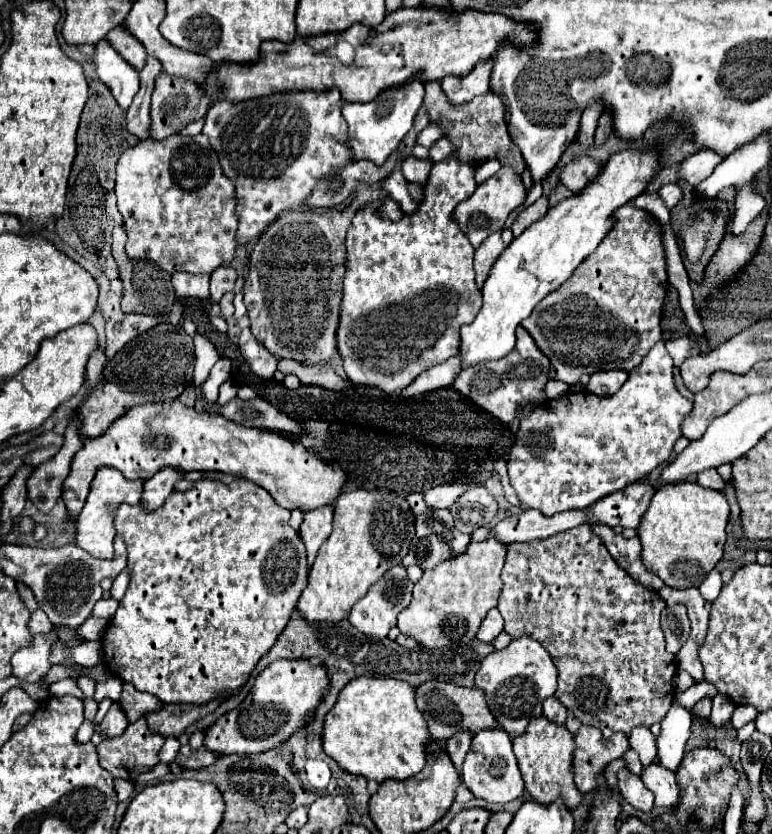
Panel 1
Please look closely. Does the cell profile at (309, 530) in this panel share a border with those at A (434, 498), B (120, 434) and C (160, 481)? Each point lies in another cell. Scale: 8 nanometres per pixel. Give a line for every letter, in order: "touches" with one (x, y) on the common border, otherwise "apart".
A: apart
B: touches (319, 507)
C: apart

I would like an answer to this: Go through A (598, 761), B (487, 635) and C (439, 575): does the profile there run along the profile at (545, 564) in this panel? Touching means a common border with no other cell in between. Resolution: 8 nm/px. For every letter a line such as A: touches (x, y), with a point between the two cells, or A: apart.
A: touches (601, 731)
B: touches (501, 616)
C: touches (501, 577)

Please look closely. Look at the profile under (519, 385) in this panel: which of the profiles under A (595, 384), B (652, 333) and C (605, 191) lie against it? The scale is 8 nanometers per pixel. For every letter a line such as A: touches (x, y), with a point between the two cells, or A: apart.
A: apart
B: touches (538, 349)
C: touches (501, 357)

